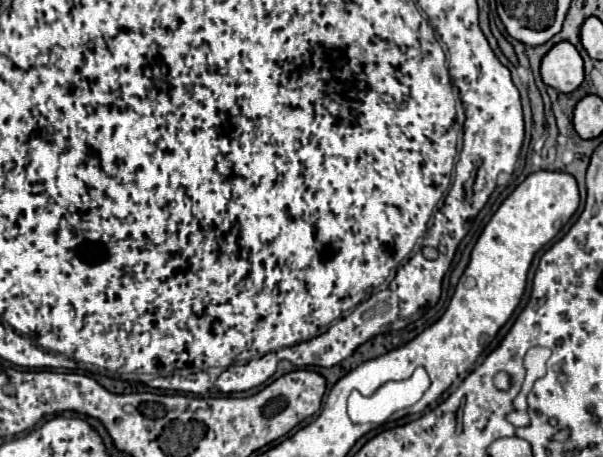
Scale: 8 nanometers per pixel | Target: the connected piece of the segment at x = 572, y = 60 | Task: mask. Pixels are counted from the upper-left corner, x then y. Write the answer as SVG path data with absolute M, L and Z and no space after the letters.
M557 42L541 60L541 78L559 92L573 92L583 82L583 60L573 44Z

